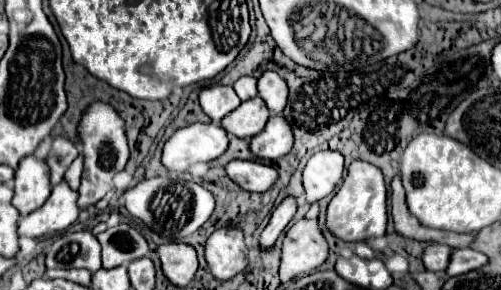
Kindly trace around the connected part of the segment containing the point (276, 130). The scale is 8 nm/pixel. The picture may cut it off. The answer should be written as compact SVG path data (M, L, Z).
M273 114L261 134L251 138L251 152L261 160L277 160L293 148L293 130L281 114Z

